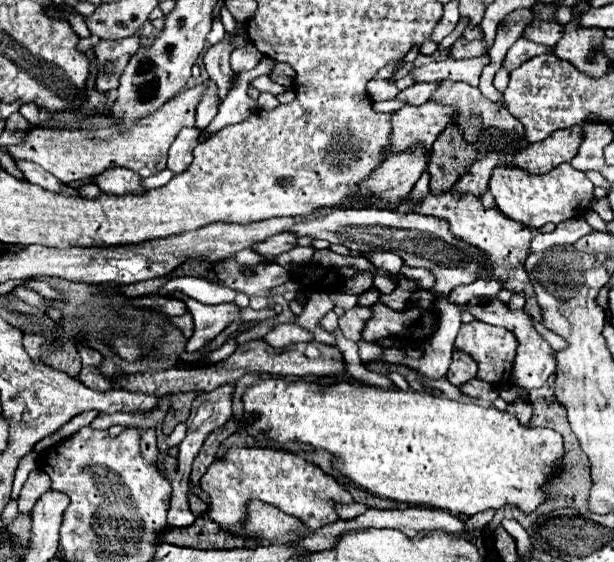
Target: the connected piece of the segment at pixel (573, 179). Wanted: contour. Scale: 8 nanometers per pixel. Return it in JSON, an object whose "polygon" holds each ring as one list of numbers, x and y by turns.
{"polygon":[[504,164,496,166,490,178,490,192,496,200,496,206,502,214,506,214,510,220,522,222,530,228,542,228,546,222,560,224,562,220,570,220,576,216,582,216,586,208,592,202,594,184,588,180,588,176,572,164,560,164,548,174,542,176,530,176,528,172,522,172,520,168,508,168]]}

